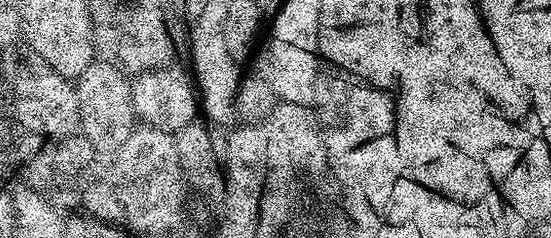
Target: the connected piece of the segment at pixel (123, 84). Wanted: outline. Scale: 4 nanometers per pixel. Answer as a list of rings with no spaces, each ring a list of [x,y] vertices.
[[[94,61],[87,65],[87,69],[81,75],[76,76],[77,100],[79,101],[79,131],[91,141],[91,145],[98,153],[112,153],[131,137],[135,126],[135,112],[133,109],[133,85],[130,76],[114,63]]]

